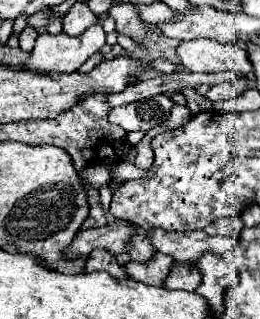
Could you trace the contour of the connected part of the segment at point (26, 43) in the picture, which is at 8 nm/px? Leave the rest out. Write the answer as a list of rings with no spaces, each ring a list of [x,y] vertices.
[[[27,26],[27,28],[21,32],[21,36],[19,36],[19,46],[21,46],[23,50],[31,52],[33,42],[35,42],[35,38],[37,38],[37,36],[39,36],[39,34],[37,34],[37,30],[35,30],[33,26]]]

